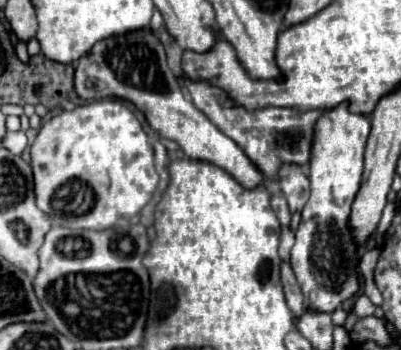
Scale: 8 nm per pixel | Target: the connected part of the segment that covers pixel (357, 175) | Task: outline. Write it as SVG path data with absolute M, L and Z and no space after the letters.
M347 103L337 105L331 111L325 111L315 127L315 139L313 139L313 151L311 151L311 163L303 166L311 181L311 197L307 205L301 211L301 223L295 233L295 245L291 247L291 267L297 277L297 283L301 283L301 291L305 295L305 307L313 307L313 311L325 311L333 313L337 307L341 307L347 299L355 297L361 283L359 283L359 245L353 239L353 231L349 225L349 213L351 203L361 187L361 175L363 175L363 151L369 135L369 121L363 115L349 113Z

